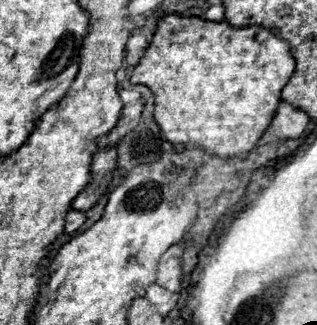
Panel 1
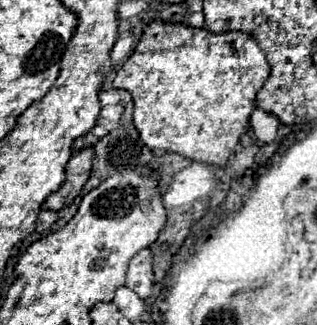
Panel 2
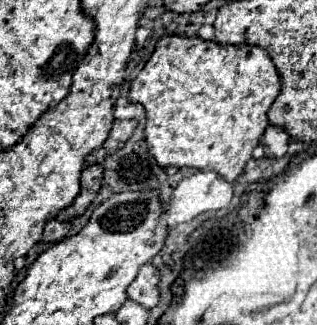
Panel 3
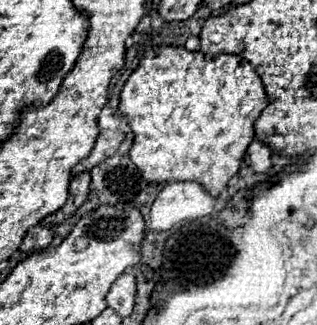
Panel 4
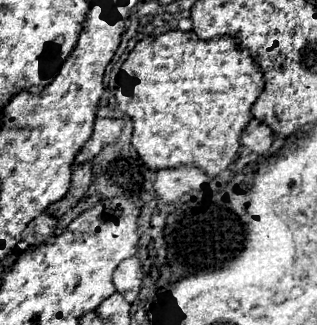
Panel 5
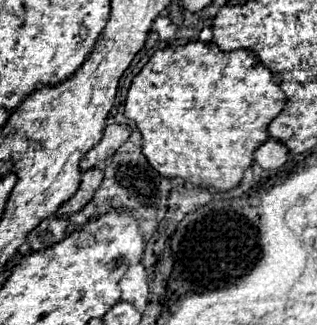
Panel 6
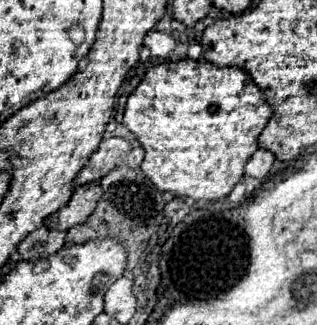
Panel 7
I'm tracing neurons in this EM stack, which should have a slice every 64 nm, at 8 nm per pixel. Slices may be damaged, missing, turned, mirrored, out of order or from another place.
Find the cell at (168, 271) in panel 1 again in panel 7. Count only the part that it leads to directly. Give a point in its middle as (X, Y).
(119, 303)

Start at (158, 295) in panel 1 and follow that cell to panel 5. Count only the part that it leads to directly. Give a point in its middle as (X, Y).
(117, 309)

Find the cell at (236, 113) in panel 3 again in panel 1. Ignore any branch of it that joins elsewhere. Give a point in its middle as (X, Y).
(213, 84)

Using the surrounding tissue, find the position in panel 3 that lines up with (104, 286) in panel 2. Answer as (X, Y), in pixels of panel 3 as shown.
(114, 297)

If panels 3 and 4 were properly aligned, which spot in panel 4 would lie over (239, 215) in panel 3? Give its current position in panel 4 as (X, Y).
(223, 226)

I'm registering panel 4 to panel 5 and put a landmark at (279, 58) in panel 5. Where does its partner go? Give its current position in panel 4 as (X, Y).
(282, 83)

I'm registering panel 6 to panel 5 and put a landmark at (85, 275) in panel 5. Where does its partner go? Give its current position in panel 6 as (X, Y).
(95, 278)

